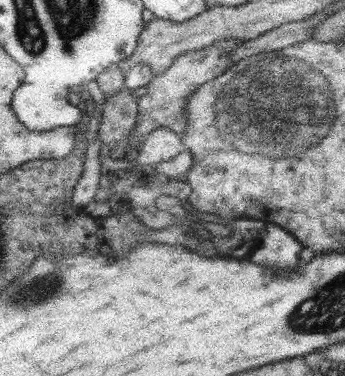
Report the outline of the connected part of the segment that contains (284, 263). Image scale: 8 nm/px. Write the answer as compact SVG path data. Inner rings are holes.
M275 221L266 223L267 234L262 242L251 252L250 258L259 265L268 265L272 269L296 269L301 263L299 253L303 245L284 227L275 225Z

